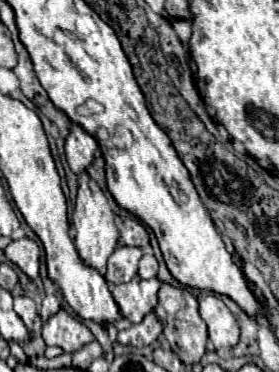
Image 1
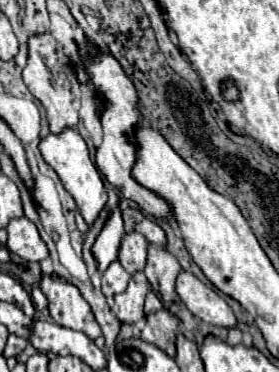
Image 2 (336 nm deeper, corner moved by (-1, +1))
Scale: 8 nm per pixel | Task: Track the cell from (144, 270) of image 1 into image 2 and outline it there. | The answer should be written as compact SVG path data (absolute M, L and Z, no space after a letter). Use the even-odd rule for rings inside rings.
M125 233L121 239L121 251L119 251L119 263L127 273L137 273L143 271L145 261L147 261L147 239L139 233Z

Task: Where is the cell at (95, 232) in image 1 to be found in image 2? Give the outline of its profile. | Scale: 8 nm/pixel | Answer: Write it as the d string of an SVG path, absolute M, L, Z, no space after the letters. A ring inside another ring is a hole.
M63 129L59 135L49 133L47 137L43 137L39 143L39 151L41 151L43 159L57 171L65 189L73 195L73 199L75 199L81 215L85 217L87 225L91 225L97 219L103 205L107 203L107 193L103 187L101 175L89 157L89 149L87 149L85 139L79 135L77 129Z

